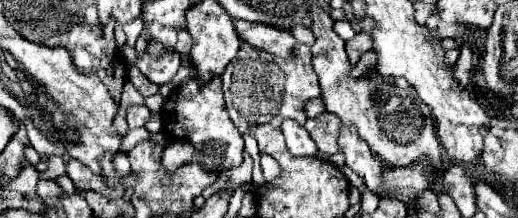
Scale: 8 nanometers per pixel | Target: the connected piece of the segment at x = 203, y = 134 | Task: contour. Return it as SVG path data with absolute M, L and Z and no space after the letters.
M193 76L185 84L181 84L165 102L165 116L163 116L165 130L173 138L193 142L197 148L193 162L201 164L207 170L227 170L243 162L243 136L239 134L239 130L235 128L235 124L227 114L221 86L223 86L221 78L203 82L199 76Z

